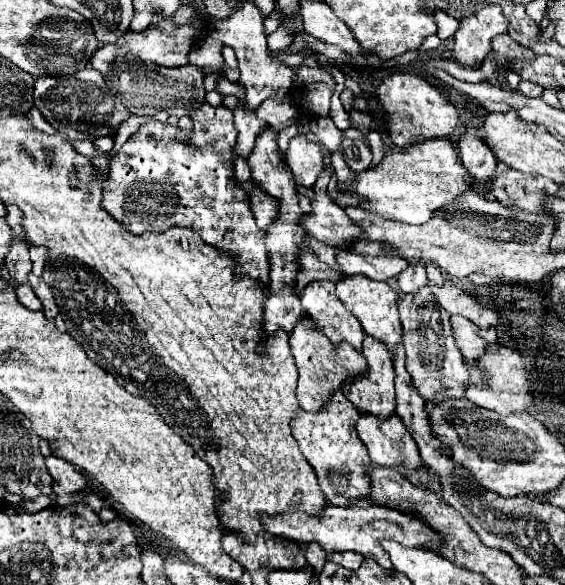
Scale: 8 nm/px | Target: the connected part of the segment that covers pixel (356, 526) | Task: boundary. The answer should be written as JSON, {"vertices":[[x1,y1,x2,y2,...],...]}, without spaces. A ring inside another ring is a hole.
{"vertices":[[351,503,349,507,341,509,335,505,327,505,327,511,319,515,319,519,303,515,303,511,293,511,291,515,277,515,275,519,267,519,267,529,273,531,277,537,287,537,295,543,309,545,309,543,319,543,325,551,355,551,361,553,363,557,375,559,383,569,393,569,387,551,381,547,381,539,391,539,401,543,403,547,411,549,437,549,443,545,443,539,437,531,433,531,425,521,413,521,405,513,391,509,391,507,363,507,363,503]]}

